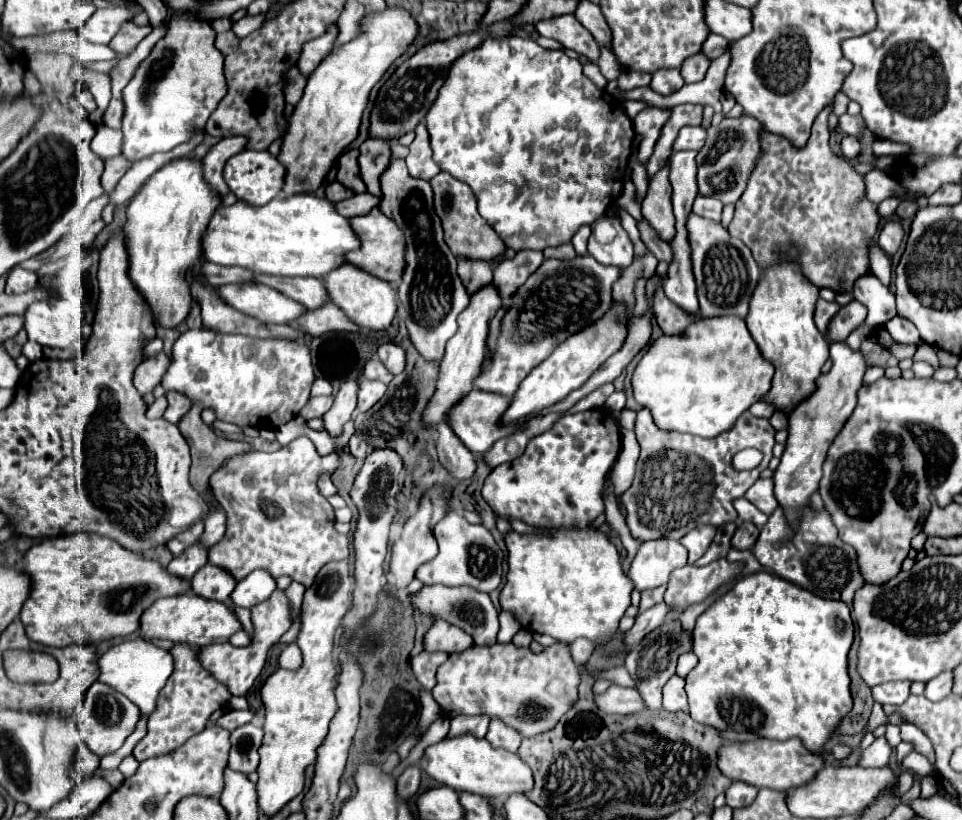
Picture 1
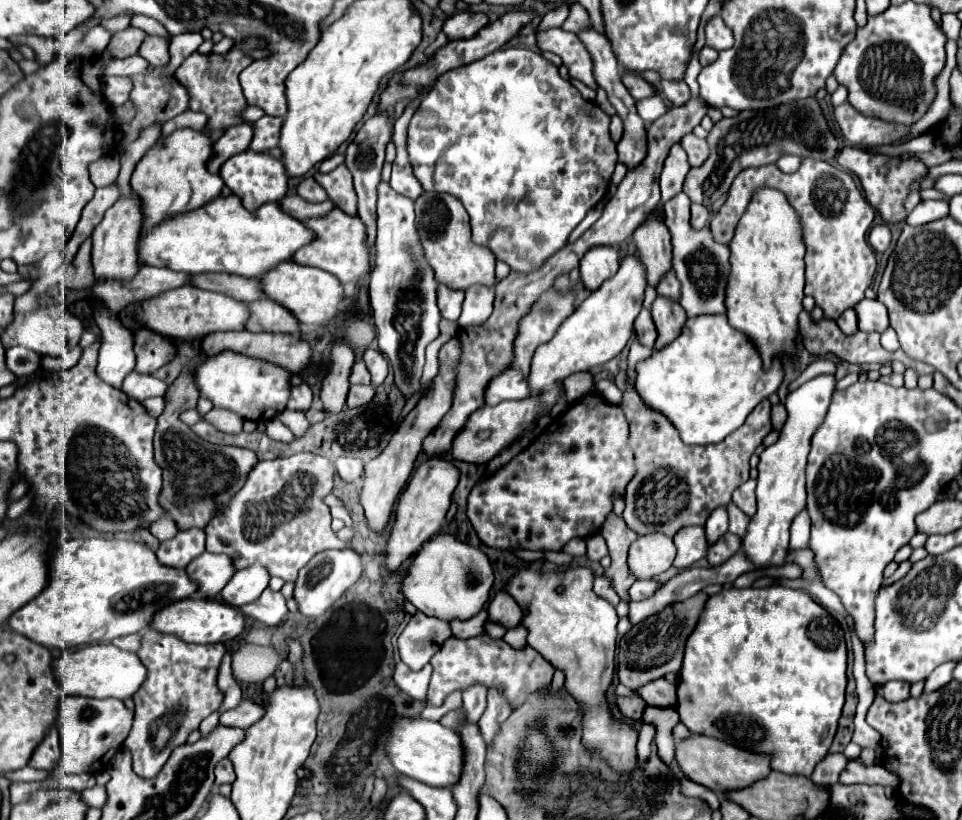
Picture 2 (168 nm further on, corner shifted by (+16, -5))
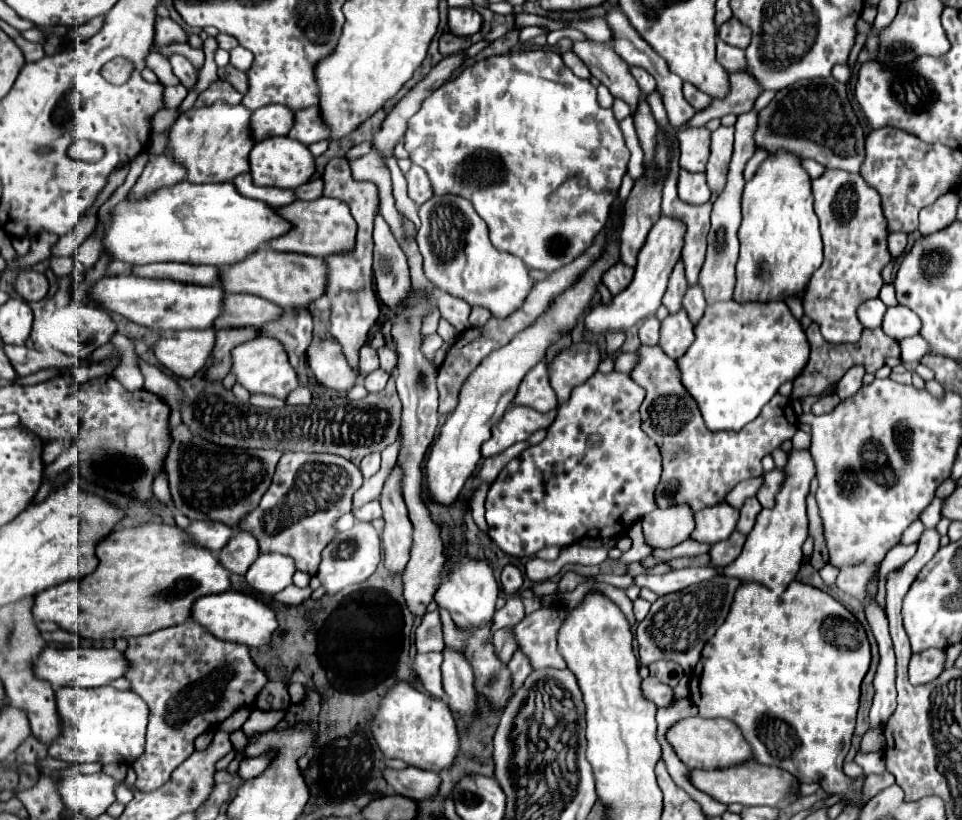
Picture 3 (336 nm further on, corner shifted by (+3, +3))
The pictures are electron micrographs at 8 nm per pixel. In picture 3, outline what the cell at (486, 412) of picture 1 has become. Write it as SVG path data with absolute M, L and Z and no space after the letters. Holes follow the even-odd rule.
M511 405L505 415L491 427L491 439L483 443L481 455L493 457L517 441L529 439L537 429L549 427L553 423L550 419L553 414L557 415L557 407L543 414L533 411L533 407Z

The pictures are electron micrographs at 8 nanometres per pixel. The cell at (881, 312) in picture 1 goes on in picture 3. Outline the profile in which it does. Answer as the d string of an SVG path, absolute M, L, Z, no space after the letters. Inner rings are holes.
M895 305L895 307L887 309L881 327L889 337L901 341L901 339L905 339L909 335L915 335L919 331L921 323L919 323L919 317L909 307Z

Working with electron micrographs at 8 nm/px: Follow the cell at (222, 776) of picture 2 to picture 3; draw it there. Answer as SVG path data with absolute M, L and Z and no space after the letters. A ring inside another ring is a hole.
M243 757L239 763L237 775L241 779L251 779L251 777L257 777L265 767L267 767L267 761L263 757Z

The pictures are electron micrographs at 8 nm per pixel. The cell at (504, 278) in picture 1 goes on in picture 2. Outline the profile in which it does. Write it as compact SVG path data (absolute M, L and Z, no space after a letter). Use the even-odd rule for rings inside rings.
M470 287L462 303L462 315L458 319L458 325L464 329L484 323L492 313L492 299L494 299L494 289Z

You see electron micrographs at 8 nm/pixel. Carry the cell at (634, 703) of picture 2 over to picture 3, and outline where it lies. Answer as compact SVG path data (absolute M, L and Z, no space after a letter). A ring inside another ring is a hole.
M647 677L641 681L641 693L645 695L645 699L655 703L657 707L667 707L673 697L673 689L669 685L663 685L655 677Z

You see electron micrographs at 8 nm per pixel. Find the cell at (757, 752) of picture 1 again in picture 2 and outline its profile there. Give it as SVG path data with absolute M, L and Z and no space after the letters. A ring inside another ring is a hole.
M690 735L684 741L676 743L674 757L676 757L682 773L690 781L704 785L704 787L712 789L718 795L722 795L726 791L748 787L756 779L762 779L762 777L766 777L770 773L768 755L756 755L756 753L738 749L738 747L726 743L726 741L706 737L706 735Z

